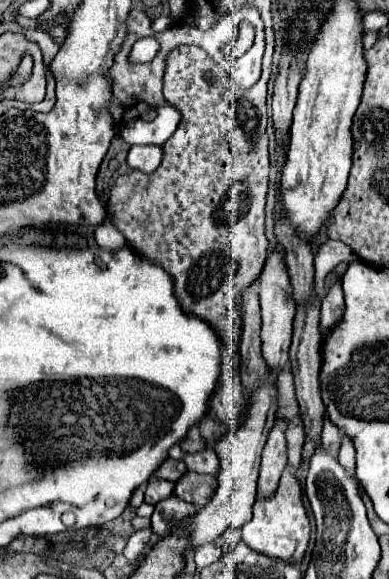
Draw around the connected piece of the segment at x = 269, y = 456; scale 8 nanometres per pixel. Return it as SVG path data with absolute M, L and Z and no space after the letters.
M280 417L274 423L274 429L268 435L264 453L262 453L262 467L260 467L260 477L258 477L258 495L270 497L276 487L278 479L286 467L286 421Z

